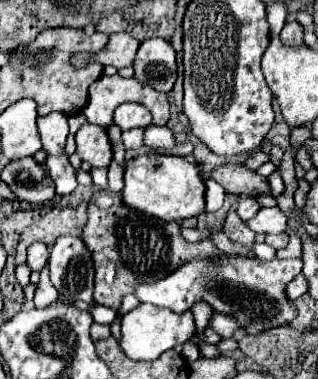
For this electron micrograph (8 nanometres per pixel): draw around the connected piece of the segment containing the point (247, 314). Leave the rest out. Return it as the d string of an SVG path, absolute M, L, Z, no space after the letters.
M237 254L237 256L223 256L215 264L203 260L187 262L169 276L165 276L163 280L157 280L155 284L135 284L133 294L139 298L139 302L163 306L173 312L189 310L193 302L205 300L211 304L215 312L235 316L249 334L257 334L265 328L283 326L295 318L297 312L293 304L285 298L283 288L299 272L301 272L301 258L289 258L289 260L275 258L269 262L257 262Z

